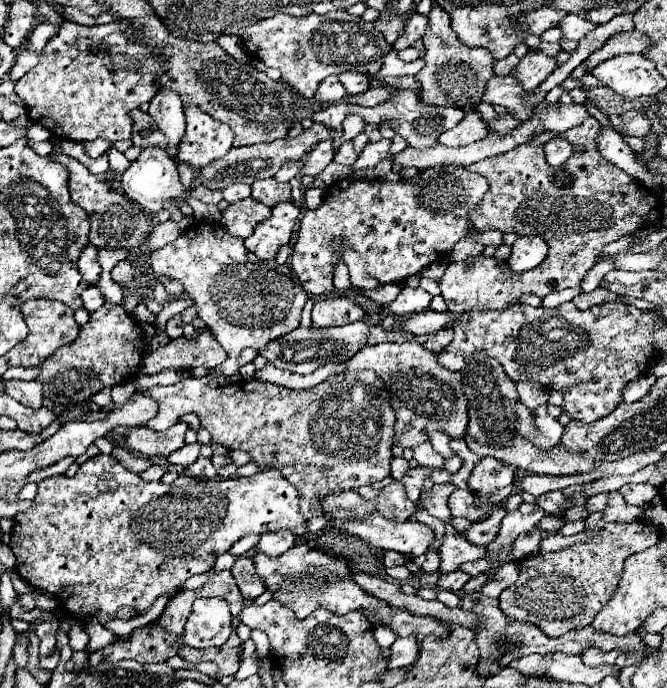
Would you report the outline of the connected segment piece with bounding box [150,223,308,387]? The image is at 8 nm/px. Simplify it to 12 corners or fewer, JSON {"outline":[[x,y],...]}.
{"outline":[[216,223],[150,255],[228,358],[300,325],[306,291]]}

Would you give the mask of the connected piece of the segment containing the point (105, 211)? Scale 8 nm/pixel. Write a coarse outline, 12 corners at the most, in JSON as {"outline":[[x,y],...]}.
{"outline":[[74,157],[70,173],[72,201],[92,219],[90,245],[136,249],[154,229],[138,203]]}

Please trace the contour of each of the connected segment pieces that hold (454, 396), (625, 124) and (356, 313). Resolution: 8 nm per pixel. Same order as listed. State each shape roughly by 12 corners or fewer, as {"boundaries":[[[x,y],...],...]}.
{"boundaries":[[[406,343],[362,347],[396,411],[394,443],[462,437],[462,375]],[[638,111],[622,115],[622,135],[644,137],[650,121]],[[326,297],[312,309],[314,327],[360,321],[366,311],[348,297]]]}

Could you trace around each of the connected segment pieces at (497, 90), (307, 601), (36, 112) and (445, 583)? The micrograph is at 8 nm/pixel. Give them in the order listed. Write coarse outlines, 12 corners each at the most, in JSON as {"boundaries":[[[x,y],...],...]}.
{"boundaries":[[[512,75],[486,83],[484,101],[502,105],[520,121],[530,117],[522,87]],[[306,543],[252,557],[272,599],[298,619],[370,611],[398,637],[450,625],[390,607],[350,579],[346,559]],[[64,21],[16,85],[32,123],[130,139],[162,57],[126,21]],[[450,571],[440,575],[438,587],[460,591],[470,579],[468,573]]]}

